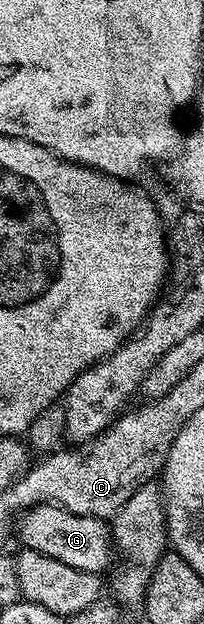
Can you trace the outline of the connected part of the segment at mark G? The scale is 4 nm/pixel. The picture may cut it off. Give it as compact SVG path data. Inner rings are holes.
M40 502L38 506L22 511L19 520L19 538L28 550L53 556L53 560L61 560L61 564L69 564L69 568L77 568L90 574L102 575L103 569L111 562L111 527L104 519L81 516L69 512L63 506Z

